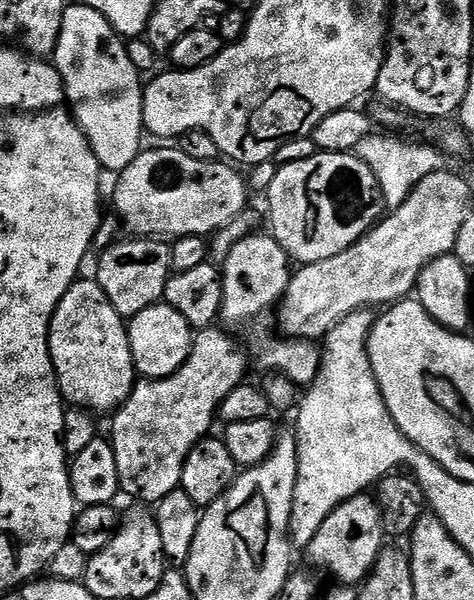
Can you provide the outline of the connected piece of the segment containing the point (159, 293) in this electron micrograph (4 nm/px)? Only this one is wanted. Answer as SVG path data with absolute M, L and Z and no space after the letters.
M124 238L121 244L112 242L103 249L100 261L96 264L95 280L106 290L110 306L118 314L131 318L142 314L150 306L161 303L168 285L168 277L173 275L170 262L171 247L160 238Z

